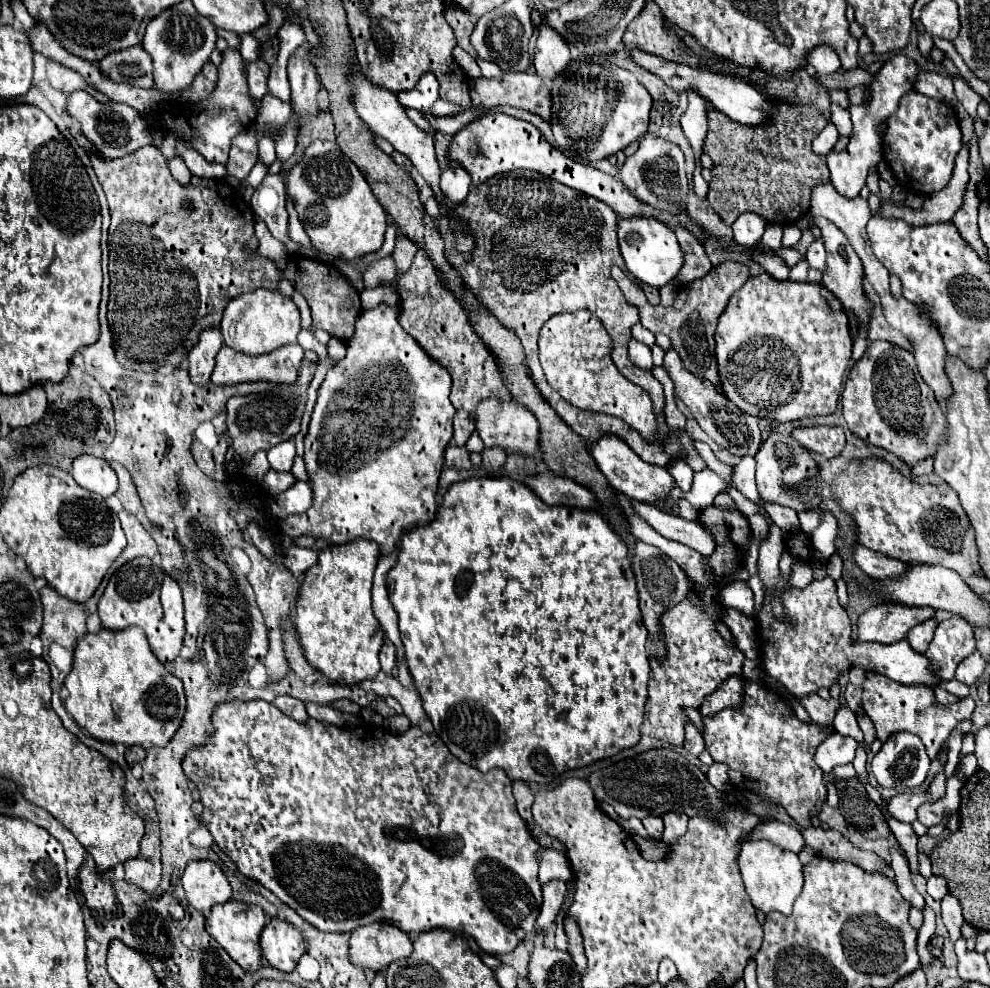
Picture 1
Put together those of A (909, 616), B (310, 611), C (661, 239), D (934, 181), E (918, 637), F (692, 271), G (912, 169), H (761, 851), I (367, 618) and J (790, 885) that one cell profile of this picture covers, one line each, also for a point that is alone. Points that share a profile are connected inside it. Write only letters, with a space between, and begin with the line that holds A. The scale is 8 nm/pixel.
A
B I
C
D G
E
F
H J

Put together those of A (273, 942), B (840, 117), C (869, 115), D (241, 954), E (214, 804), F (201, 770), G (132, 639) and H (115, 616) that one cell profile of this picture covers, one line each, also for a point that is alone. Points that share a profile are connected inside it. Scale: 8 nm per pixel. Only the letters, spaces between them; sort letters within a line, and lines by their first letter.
A
B
C
D
E F
G
H

